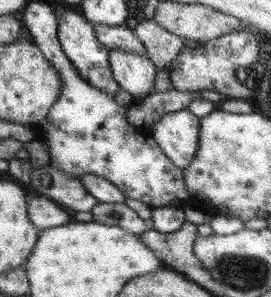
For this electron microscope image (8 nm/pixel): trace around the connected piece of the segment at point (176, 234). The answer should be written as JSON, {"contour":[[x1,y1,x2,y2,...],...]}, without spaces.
{"contour":[[187,220,171,233,145,229,139,235,141,243,154,251,164,268,177,272,183,271,185,266,197,266,205,270,192,252,192,243,196,237,196,225]]}

